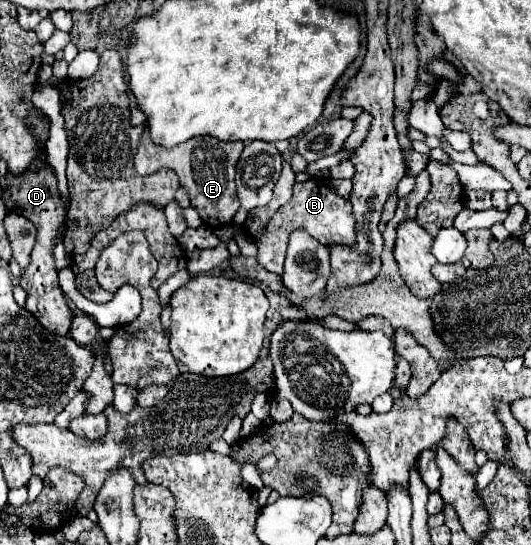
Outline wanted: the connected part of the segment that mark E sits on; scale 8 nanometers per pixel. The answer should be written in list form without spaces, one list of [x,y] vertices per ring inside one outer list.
[[[143,127],[143,135],[137,147],[137,155],[135,155],[135,171],[139,175],[149,175],[161,167],[173,169],[179,175],[181,185],[187,187],[191,205],[201,215],[203,223],[217,229],[231,223],[239,209],[239,199],[235,191],[235,165],[239,161],[243,147],[245,145],[241,141],[231,143],[231,141],[221,141],[215,137],[193,137],[187,143],[167,149],[163,145],[153,143],[149,129]]]

